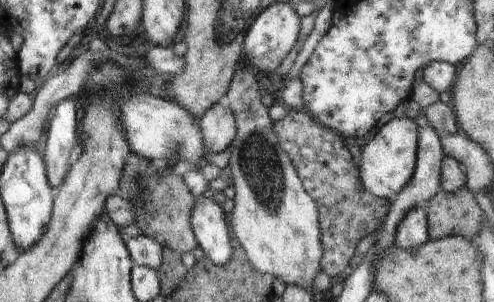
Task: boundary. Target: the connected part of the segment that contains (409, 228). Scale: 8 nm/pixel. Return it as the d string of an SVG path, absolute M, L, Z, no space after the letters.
M417 206L405 213L396 227L394 240L400 248L416 248L429 241L424 207Z

